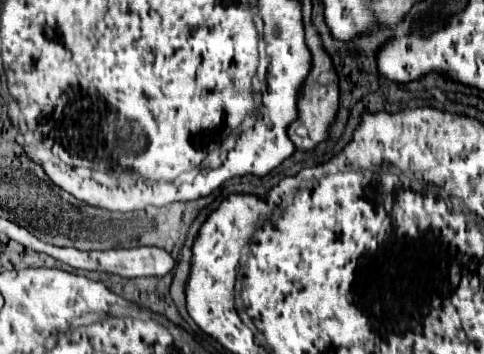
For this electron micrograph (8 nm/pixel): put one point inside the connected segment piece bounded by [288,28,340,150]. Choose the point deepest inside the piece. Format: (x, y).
(318, 107)

